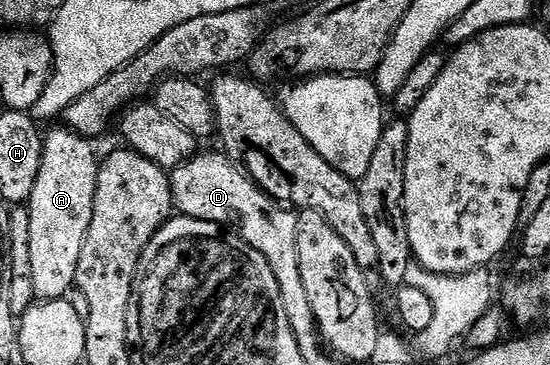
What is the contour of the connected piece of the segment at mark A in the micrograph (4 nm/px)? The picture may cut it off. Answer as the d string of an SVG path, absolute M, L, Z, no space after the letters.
M72 130L46 131L41 172L29 203L29 256L33 260L33 288L39 300L63 300L75 284L77 260L93 220L100 159L90 141Z

